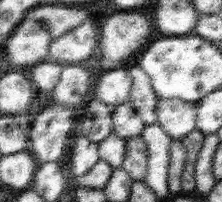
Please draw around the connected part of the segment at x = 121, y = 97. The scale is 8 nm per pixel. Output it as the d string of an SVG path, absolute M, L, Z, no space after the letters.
M108 71L94 83L90 97L109 106L124 104L129 100L131 83L128 71Z

